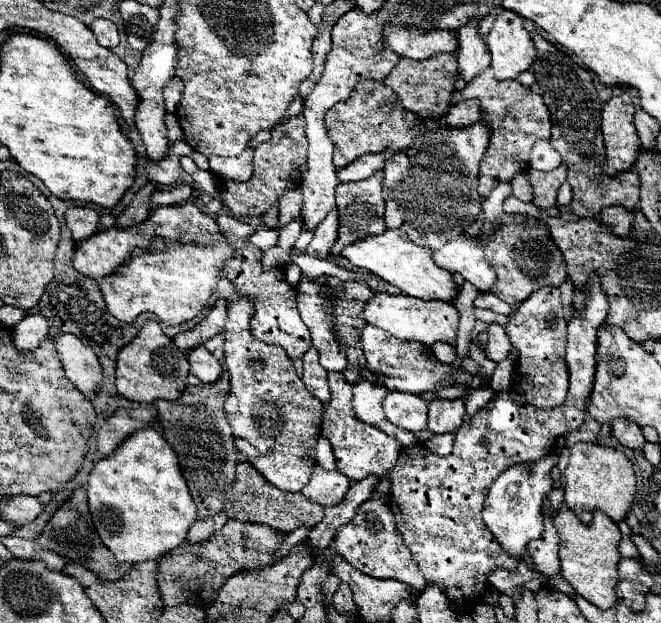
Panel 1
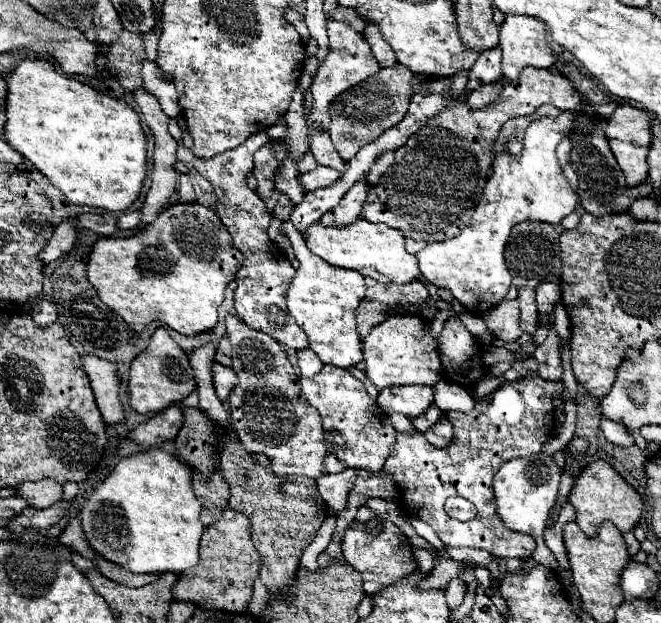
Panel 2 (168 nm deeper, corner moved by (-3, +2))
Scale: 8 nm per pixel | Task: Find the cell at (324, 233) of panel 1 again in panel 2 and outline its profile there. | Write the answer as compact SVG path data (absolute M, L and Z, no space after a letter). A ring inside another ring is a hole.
M363 177L345 193L345 197L339 201L339 205L331 211L335 215L335 223L337 225L351 225L353 221L357 221L361 217L365 197L367 197L367 183Z

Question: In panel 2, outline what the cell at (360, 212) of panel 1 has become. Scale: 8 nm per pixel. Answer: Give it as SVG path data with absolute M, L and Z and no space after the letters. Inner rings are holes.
M385 153L385 155L381 155L377 161L375 161L375 165L369 169L369 173L367 173L367 185L369 185L369 189L373 187L373 185L377 185L377 181L381 179L381 175L387 171L387 167L393 163L393 153Z

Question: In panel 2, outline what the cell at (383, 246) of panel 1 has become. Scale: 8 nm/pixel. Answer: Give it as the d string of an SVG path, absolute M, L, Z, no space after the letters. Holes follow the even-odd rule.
M359 217L359 221L339 227L323 227L319 223L311 225L305 233L307 247L325 259L327 263L335 267L347 267L359 271L363 277L377 279L381 283L397 283L397 285L407 285L409 281L415 281L421 277L419 265L417 265L417 255L407 253L405 249L405 237L401 231L385 227L383 223L369 223Z

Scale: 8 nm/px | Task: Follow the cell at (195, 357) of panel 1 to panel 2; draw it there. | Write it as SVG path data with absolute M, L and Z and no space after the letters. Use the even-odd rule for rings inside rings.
M213 363L213 385L217 389L217 397L225 401L231 393L231 389L237 385L237 375L233 373L231 367L225 367L221 363Z

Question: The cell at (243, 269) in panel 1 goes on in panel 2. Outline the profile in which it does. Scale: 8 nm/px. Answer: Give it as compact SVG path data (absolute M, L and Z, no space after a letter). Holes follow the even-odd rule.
M265 131L255 133L237 149L229 149L221 153L221 157L193 159L193 167L211 181L215 195L217 195L215 213L219 215L223 225L229 229L235 247L245 255L241 269L235 273L235 283L237 283L235 309L237 309L239 319L247 323L251 329L271 335L281 345L301 351L309 347L309 339L305 337L305 331L297 325L297 321L289 317L289 311L285 305L285 297L295 277L295 269L291 261L285 257L285 253L275 243L271 243L267 235L271 213L265 207L265 203L247 185L247 177L253 171L253 153L267 141L269 141L269 135Z

